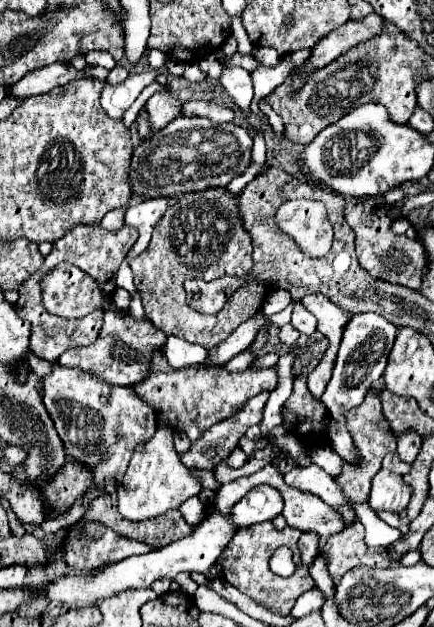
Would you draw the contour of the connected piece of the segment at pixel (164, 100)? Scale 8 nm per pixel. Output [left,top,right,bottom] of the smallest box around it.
[145,93,181,131]

